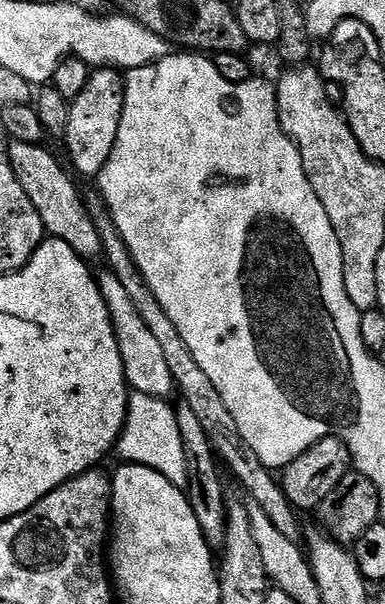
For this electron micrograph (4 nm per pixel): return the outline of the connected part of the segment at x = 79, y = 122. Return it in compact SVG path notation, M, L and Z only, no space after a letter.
M98 68L91 73L88 84L84 84L84 92L71 101L64 143L66 154L70 157L69 165L75 175L83 174L90 180L97 179L104 164L108 164L108 156L112 156L112 148L116 144L116 132L120 132L125 99L125 77L113 68Z

